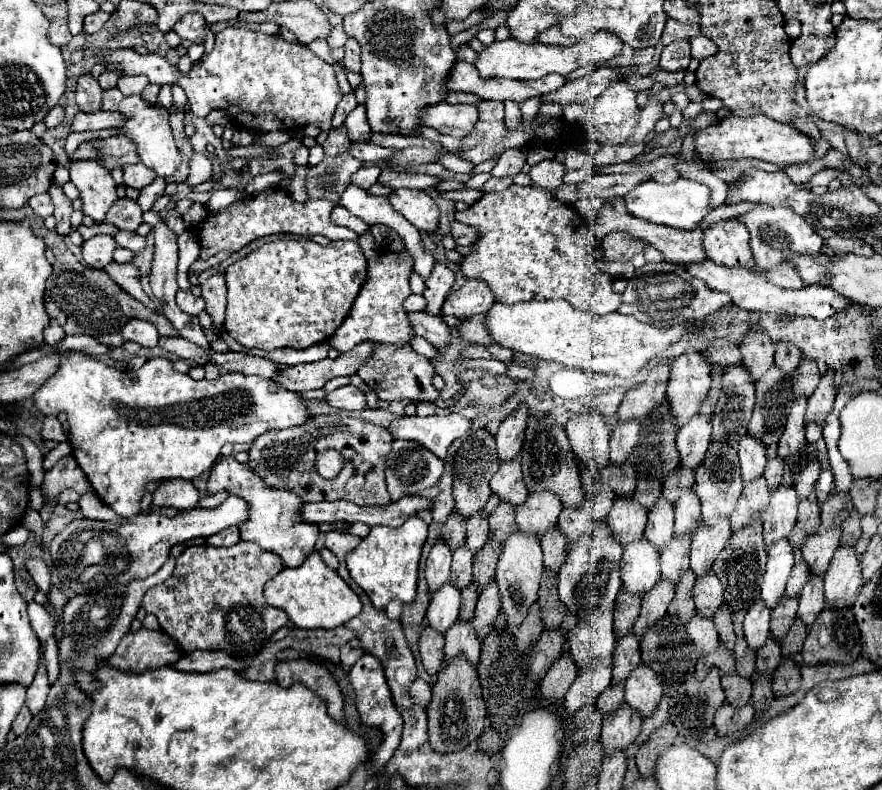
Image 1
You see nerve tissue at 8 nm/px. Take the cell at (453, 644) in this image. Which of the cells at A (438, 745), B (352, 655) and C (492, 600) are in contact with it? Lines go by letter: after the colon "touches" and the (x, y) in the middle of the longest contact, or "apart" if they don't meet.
A: touches (465, 658)
B: apart
C: touches (474, 632)

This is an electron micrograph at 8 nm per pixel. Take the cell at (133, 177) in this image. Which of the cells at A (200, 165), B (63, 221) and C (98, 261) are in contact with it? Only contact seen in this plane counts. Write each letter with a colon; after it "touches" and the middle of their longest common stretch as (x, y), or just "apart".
A: apart
B: apart
C: apart

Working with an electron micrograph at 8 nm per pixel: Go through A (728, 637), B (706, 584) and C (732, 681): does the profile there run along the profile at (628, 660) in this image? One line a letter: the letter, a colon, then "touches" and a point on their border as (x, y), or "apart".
A: apart
B: apart
C: apart

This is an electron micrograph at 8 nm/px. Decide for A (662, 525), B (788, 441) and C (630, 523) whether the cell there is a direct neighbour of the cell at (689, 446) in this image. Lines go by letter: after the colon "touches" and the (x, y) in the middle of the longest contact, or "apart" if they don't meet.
A: apart
B: apart
C: apart

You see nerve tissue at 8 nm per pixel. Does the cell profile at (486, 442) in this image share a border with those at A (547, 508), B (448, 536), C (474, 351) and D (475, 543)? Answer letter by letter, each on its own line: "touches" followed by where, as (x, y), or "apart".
A: apart
B: touches (460, 514)
C: apart
D: touches (474, 515)

